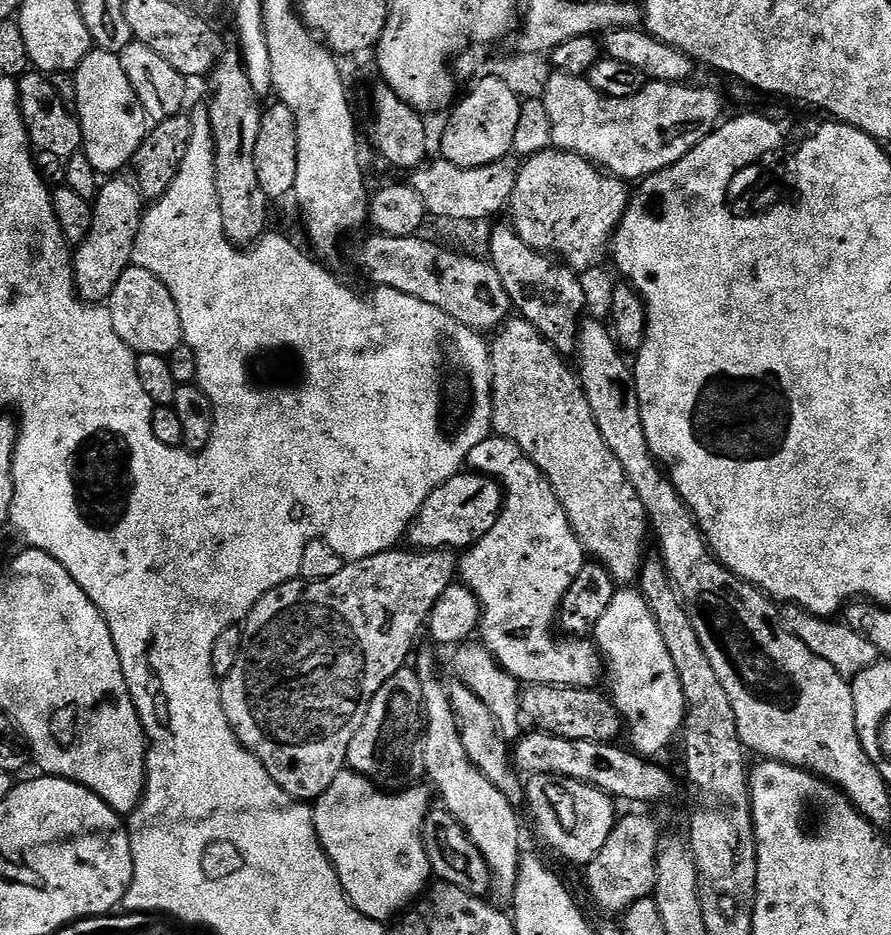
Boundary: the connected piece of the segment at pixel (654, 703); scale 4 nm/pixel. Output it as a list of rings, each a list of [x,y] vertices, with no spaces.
[[[621,587],[610,606],[606,606],[602,618],[598,618],[595,636],[594,647],[606,669],[607,691],[626,729],[627,743],[632,752],[645,758],[656,758],[675,736],[677,739],[681,735],[684,695],[670,652],[662,642],[662,632],[658,630],[658,622],[644,595],[635,587]]]

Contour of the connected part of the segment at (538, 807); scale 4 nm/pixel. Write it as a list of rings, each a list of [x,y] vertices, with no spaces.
[[[532,776],[526,784],[526,809],[546,847],[572,864],[586,866],[606,846],[618,819],[613,797],[589,784],[550,776]]]

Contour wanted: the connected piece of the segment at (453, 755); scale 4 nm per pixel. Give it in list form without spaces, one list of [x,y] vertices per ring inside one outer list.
[[[436,680],[423,681],[424,686],[424,739],[420,749],[422,772],[440,795],[443,811],[448,812],[464,828],[470,842],[488,863],[490,888],[494,893],[511,901],[520,869],[520,816],[512,804],[480,773],[478,766],[466,758],[466,748],[460,741],[460,726],[452,712],[449,693]]]

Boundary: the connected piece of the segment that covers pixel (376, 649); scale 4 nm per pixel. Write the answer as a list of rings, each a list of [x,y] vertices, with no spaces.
[[[400,551],[383,552],[377,556],[345,563],[344,568],[338,570],[338,574],[334,574],[334,578],[329,580],[314,582],[313,584],[293,582],[278,586],[267,592],[249,610],[246,619],[243,621],[240,634],[240,653],[234,662],[234,670],[230,670],[230,674],[226,674],[219,681],[220,701],[222,702],[224,717],[232,733],[240,740],[240,747],[247,750],[251,756],[262,764],[266,774],[270,774],[270,778],[275,782],[276,787],[281,788],[287,796],[292,797],[297,802],[315,802],[320,799],[322,794],[326,794],[326,790],[330,790],[330,782],[334,782],[334,778],[338,778],[338,774],[348,763],[350,738],[354,738],[354,734],[358,734],[358,726],[362,726],[362,718],[366,718],[366,710],[370,706],[374,694],[378,694],[378,690],[382,690],[384,683],[390,678],[394,678],[394,674],[398,674],[398,670],[409,663],[408,655],[412,652],[412,643],[415,642],[416,635],[419,632],[421,635],[428,615],[432,612],[432,608],[438,602],[440,595],[457,579],[457,561],[451,560],[448,557],[451,555],[447,551]]]

